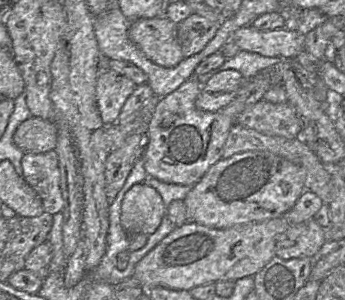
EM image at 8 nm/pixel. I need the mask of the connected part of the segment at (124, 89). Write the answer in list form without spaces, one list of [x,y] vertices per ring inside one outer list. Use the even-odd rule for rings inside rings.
[[[108,70],[97,78],[96,82],[96,103],[97,108],[105,126],[117,122],[119,114],[136,88],[135,83]]]

